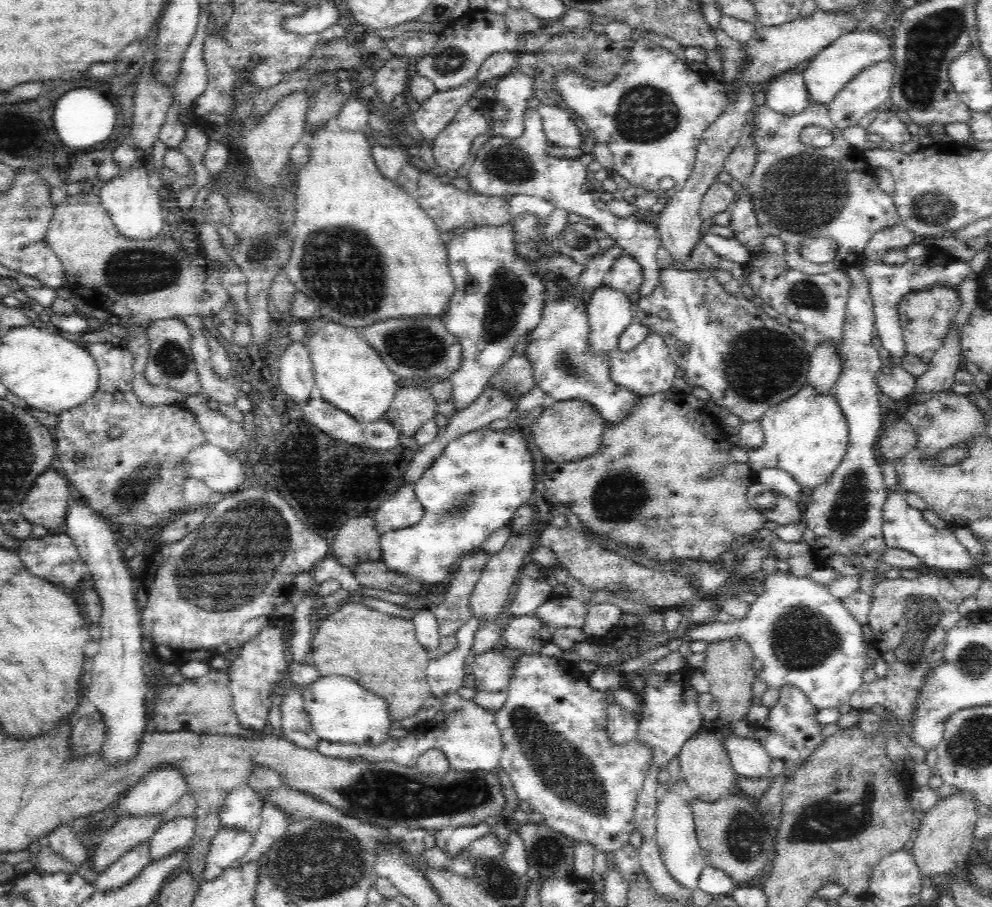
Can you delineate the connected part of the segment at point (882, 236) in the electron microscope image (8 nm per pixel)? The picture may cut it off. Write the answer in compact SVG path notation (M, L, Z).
M904 225L882 228L874 237L870 238L863 256L868 259L881 260L881 256L889 249L904 250L914 242L915 235Z

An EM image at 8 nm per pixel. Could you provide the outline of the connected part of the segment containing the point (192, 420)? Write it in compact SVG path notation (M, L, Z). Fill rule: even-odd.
M89 344L86 345L86 350L98 365L98 390L80 406L57 414L58 424L53 432L57 467L83 494L87 504L93 510L101 512L102 518L118 524L142 524L148 527L166 518L173 520L188 509L182 501L182 491L187 480L182 469L182 458L205 441L201 426L194 413L184 404L144 407L138 401L138 397L132 393L134 355L123 345L115 347L110 344ZM112 427L120 428L121 434L117 437L110 436L109 430Z

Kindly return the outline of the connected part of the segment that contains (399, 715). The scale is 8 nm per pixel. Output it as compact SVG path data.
M346 600L346 602L333 606L328 610L336 610L336 612L326 616L320 622L320 626L317 626L312 632L310 650L307 655L308 661L316 666L322 677L350 676L350 678L354 678L366 690L376 692L382 698L386 698L386 702L390 706L390 717L394 721L400 722L405 718L412 717L428 704L432 697L427 672L431 661L430 652L420 644L412 622L396 618L396 616L388 616L386 613L382 614L379 610L354 600Z

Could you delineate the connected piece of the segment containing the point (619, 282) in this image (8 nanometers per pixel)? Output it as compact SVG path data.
M621 255L616 258L604 285L611 290L630 294L636 293L640 289L641 283L642 270L632 259Z

